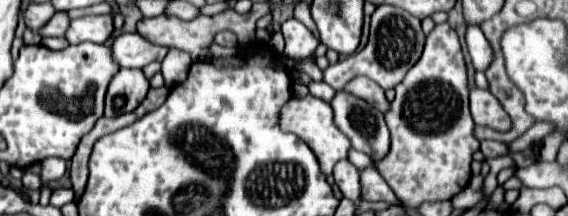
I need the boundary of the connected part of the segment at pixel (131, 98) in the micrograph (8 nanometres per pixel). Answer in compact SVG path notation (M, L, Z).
M121 69L109 83L105 97L105 117L133 111L147 95L149 81L141 69Z

